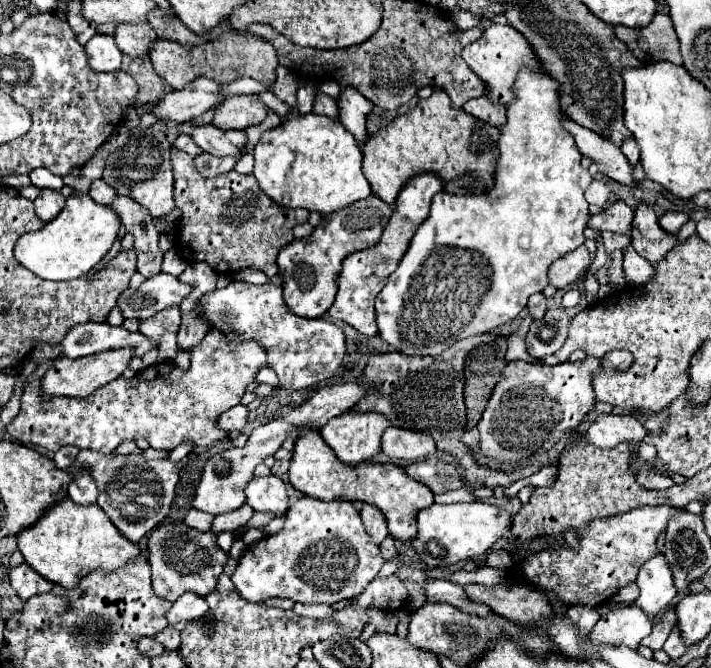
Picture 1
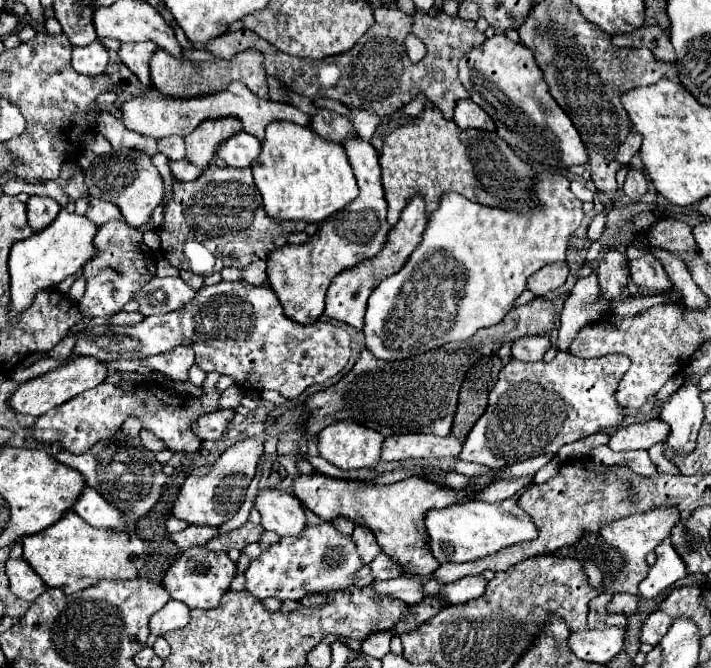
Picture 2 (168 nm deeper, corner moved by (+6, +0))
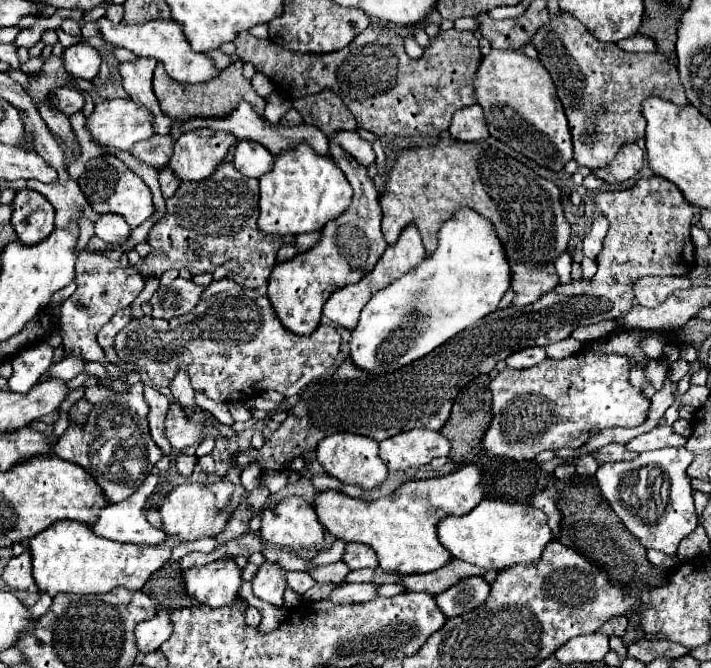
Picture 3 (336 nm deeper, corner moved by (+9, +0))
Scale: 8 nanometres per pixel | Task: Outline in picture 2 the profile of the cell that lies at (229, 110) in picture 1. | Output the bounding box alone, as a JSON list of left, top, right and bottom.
[186,118,242,166]

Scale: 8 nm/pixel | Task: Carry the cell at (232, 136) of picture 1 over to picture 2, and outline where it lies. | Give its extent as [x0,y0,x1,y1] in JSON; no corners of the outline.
[216,132,260,168]

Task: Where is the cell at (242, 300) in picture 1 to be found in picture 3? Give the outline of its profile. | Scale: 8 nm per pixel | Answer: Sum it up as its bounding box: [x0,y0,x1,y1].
[115,278,341,402]

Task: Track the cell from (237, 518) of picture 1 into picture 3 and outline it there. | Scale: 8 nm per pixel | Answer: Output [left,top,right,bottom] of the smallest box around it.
[29,520,179,598]

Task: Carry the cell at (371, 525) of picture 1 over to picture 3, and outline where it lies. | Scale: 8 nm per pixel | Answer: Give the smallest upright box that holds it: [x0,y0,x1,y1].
[343,544,377,570]

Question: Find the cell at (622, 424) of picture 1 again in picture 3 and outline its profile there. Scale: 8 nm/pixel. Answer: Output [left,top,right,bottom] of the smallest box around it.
[627,426,687,454]

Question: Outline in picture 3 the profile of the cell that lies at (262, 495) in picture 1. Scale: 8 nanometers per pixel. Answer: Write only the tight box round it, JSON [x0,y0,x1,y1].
[261,496,325,552]

